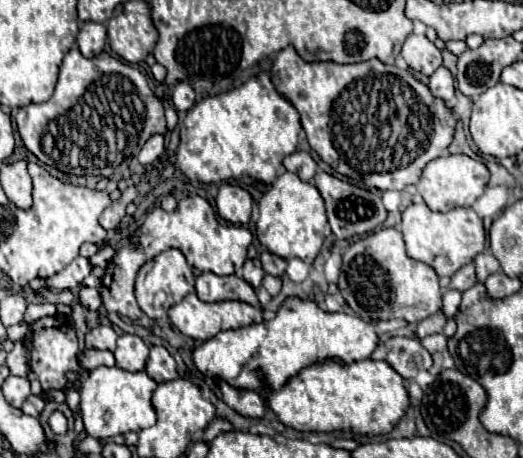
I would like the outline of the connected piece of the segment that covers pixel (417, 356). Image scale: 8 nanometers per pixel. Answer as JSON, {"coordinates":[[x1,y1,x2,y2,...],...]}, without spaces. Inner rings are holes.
{"coordinates":[[389,338,389,340,385,340,385,342,381,342,377,348,375,348,375,352,371,354,371,360,383,360,383,362,387,362,397,374,401,374,403,378,413,378,413,376,417,376,417,372,419,370,427,370,427,368,431,368,431,364,433,364,433,360,431,360,431,354,415,340,415,338]]}

